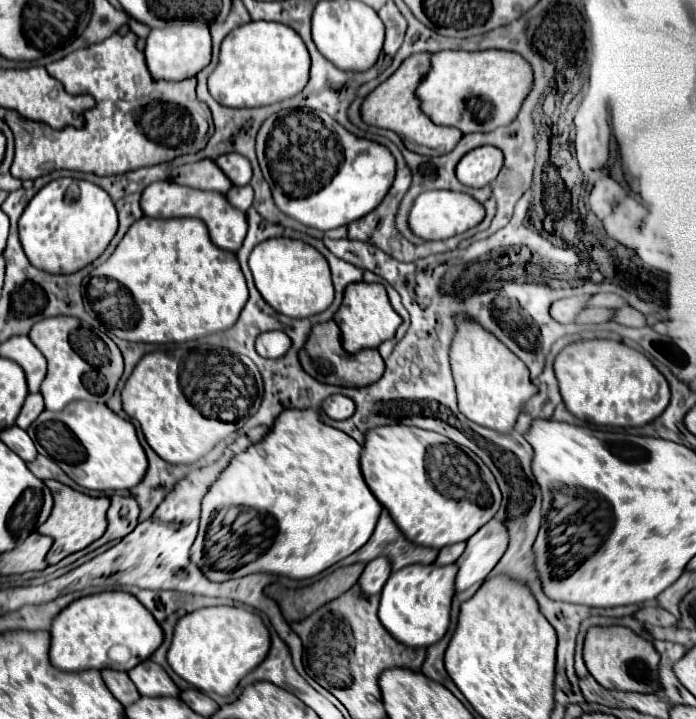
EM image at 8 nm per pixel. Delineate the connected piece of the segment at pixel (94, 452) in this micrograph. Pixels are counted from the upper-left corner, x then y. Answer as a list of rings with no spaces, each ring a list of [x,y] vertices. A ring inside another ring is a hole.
[[[72,401],[68,407],[64,407],[58,413],[44,411],[28,429],[28,433],[34,433],[34,441],[58,463],[58,467],[74,479],[78,485],[86,489],[96,489],[96,491],[122,491],[122,489],[132,489],[140,479],[146,475],[148,461],[146,453],[136,437],[136,429],[130,421],[118,417],[112,409],[108,409],[102,403],[88,403],[88,401]]]

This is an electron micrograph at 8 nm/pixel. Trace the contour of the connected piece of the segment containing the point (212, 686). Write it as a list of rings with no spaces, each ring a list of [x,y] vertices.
[[[206,607],[184,615],[168,649],[170,667],[204,693],[232,695],[240,679],[258,667],[270,649],[270,635],[262,619],[242,607]]]

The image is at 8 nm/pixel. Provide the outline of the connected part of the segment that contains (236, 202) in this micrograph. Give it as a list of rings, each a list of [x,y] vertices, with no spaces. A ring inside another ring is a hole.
[[[244,185],[244,187],[232,187],[228,193],[226,193],[226,199],[240,211],[248,211],[248,207],[252,205],[252,199],[254,199],[254,191],[250,185]]]

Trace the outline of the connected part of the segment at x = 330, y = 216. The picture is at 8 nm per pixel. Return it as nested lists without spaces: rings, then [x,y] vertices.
[[[282,109],[262,123],[258,143],[266,143],[266,181],[276,207],[318,231],[330,231],[368,215],[394,181],[392,153],[380,143],[354,137],[326,113],[322,119],[314,113]]]

